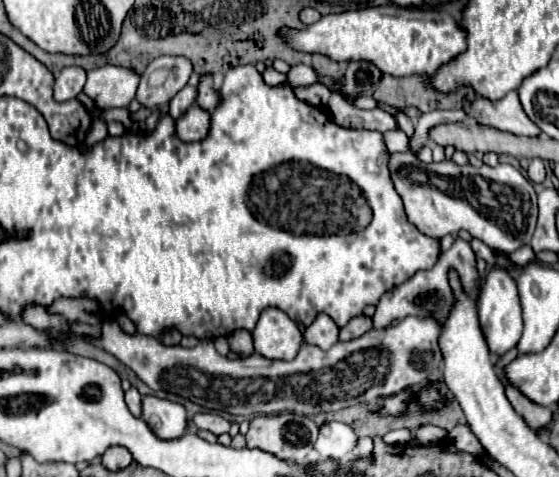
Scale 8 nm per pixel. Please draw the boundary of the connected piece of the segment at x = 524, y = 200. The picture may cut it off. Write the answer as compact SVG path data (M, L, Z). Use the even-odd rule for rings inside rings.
M391 153L389 155L389 171L391 171L391 181L399 197L403 199L407 219L425 235L429 237L445 237L447 233L457 235L459 229L467 229L473 237L481 239L485 245L491 249L509 253L515 251L531 241L531 235L535 231L537 223L537 193L533 191L533 185L511 165L497 165L497 167L487 167L483 165L481 169L473 165L459 167L453 161L443 161L443 163L423 163L419 161L413 153Z

